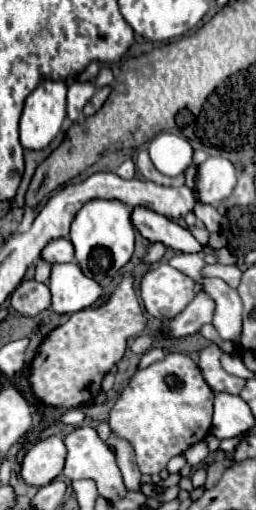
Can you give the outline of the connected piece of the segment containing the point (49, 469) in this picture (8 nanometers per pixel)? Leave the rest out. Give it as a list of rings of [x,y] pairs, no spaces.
[[[47,437],[35,443],[21,461],[21,477],[27,485],[43,487],[61,475],[65,465],[65,443],[61,437]]]

